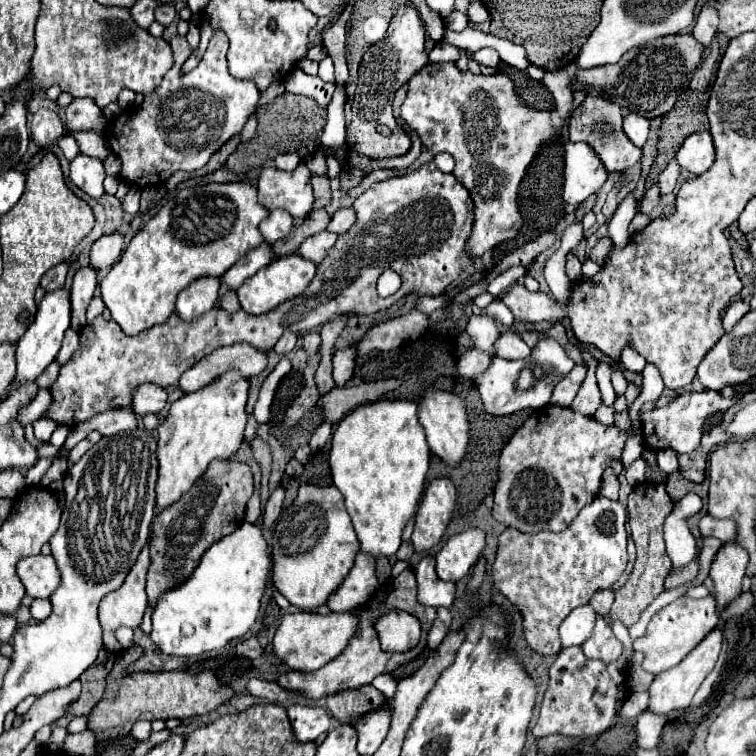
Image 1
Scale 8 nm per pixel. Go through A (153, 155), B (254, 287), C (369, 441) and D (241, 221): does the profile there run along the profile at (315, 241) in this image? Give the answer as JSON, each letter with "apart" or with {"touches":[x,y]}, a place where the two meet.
{"A":"apart","B":{"touches":[307,258]},"C":"apart","D":"apart"}

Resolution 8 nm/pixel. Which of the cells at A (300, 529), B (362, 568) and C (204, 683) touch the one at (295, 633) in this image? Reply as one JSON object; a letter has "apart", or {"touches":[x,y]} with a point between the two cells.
{"A":{"touches":[302,610]},"B":{"touches":[340,612]},"C":"apart"}

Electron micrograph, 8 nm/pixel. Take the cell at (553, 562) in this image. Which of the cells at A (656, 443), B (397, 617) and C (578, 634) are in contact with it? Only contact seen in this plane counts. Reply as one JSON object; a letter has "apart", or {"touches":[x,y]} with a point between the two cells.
{"A":"apart","B":"apart","C":{"touches":[564,619]}}

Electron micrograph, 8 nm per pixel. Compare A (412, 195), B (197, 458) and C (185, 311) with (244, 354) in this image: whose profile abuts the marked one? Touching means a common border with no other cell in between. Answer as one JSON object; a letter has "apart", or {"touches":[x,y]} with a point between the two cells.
{"A":{"touches":[221,347]},"B":{"touches":[219,375]},"C":"apart"}

